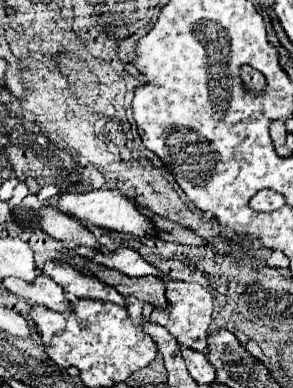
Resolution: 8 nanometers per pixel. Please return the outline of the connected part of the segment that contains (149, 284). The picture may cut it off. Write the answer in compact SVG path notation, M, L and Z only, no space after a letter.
M88 262L88 268L92 274L96 274L98 280L106 282L108 286L114 286L122 296L134 296L140 302L152 304L158 310L164 310L164 306L168 306L168 300L164 296L164 284L156 276L128 278L124 274L118 274L116 270L110 270L110 268L104 268L98 264L90 264L90 262Z

